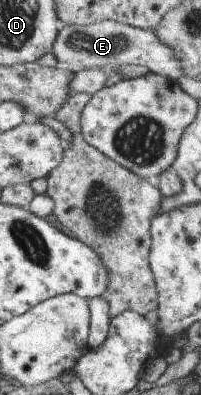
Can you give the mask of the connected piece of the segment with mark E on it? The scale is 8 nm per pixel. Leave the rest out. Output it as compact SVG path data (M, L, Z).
M103 20L88 26L67 24L56 33L52 49L57 63L71 67L74 70L114 69L124 64L146 67L151 73L170 80L181 77L178 58L163 45L149 30L142 30L124 23Z

